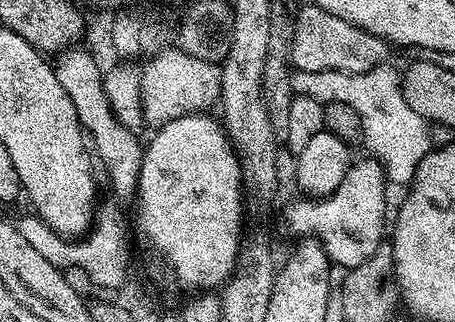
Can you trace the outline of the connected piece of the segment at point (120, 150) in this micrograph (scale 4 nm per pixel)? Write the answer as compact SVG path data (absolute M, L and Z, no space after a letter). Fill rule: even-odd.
M81 48L60 51L56 55L53 71L59 84L63 84L63 92L71 96L71 104L75 104L81 129L85 131L100 165L101 162L105 165L105 174L109 177L110 188L113 189L112 197L117 200L132 199L137 193L139 168L145 155L142 139L137 139L138 135L116 118L108 102L107 92L104 91L102 68L97 67L96 60L87 51L77 49Z

